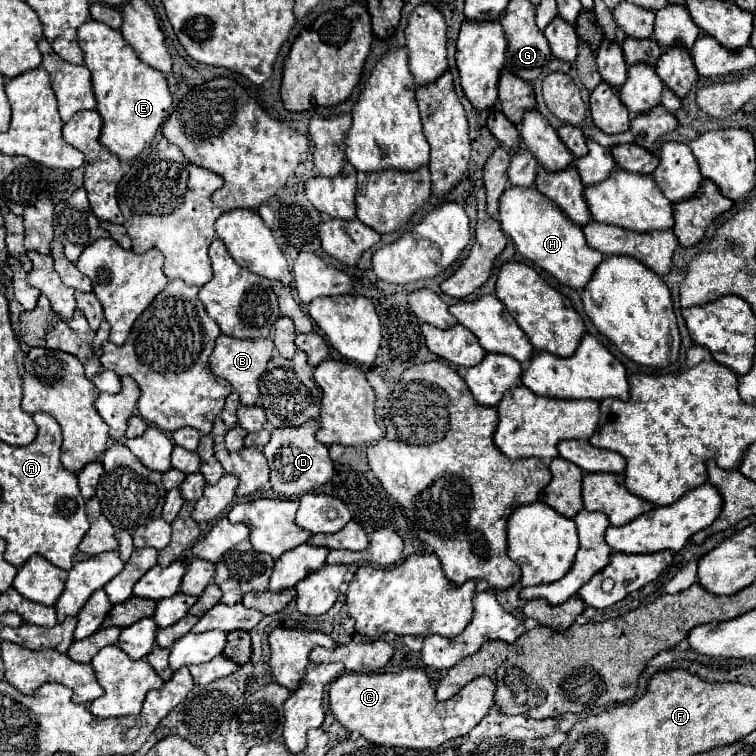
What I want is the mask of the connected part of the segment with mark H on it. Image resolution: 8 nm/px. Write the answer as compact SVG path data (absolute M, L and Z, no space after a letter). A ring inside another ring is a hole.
M507 189L499 199L499 223L523 257L571 289L583 289L603 261L603 255L585 243L581 227L567 221L559 207L537 189Z

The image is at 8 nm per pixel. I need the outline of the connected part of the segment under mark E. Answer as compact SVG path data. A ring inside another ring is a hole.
M87 21L79 27L79 45L85 55L85 67L91 71L93 91L97 97L97 111L103 119L101 143L121 161L135 159L157 135L161 123L169 117L171 95L163 73L139 61L137 53L127 45L121 31L109 25Z

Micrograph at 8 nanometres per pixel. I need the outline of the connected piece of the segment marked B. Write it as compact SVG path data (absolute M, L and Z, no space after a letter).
M219 335L217 345L209 357L209 367L217 377L227 379L241 397L241 405L255 405L259 399L259 377L265 371L267 361L273 357L271 339L235 339Z

